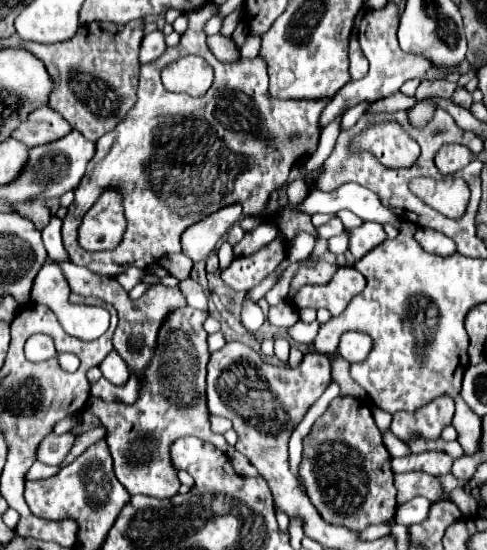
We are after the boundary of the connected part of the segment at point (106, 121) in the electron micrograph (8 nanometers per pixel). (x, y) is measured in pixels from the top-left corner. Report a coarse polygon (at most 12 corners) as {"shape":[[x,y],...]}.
{"shape":[[143,19],[21,43],[93,143],[137,103]]}

